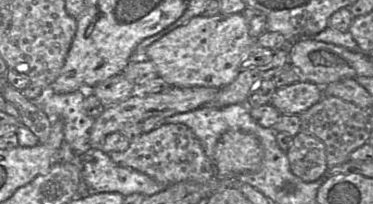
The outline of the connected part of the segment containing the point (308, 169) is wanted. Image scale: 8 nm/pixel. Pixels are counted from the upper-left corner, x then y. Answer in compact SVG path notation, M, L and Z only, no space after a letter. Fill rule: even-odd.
M299 132L286 152L292 173L304 182L313 182L327 171L323 142L315 136Z

